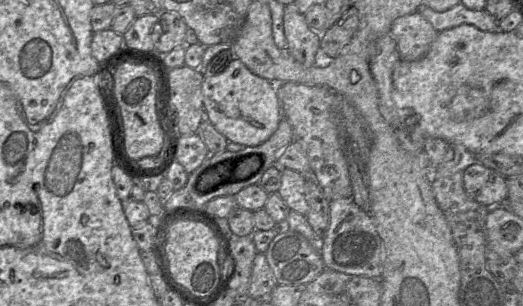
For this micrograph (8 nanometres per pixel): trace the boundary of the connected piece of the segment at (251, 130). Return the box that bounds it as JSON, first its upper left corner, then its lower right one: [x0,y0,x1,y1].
[202,58,284,147]

